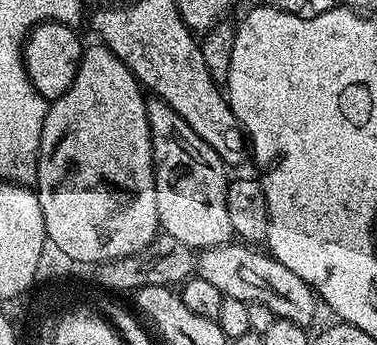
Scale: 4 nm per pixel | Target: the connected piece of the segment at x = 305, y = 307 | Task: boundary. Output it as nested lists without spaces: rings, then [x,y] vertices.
[[[229,242],[217,248],[199,251],[196,256],[197,275],[202,276],[204,282],[212,282],[212,286],[216,286],[223,297],[240,298],[249,303],[264,303],[277,318],[310,326],[318,316],[318,304],[320,308],[318,293],[310,287],[307,280],[300,278],[300,274],[288,270],[288,266],[275,260],[273,255],[265,251],[257,252],[254,248],[257,247],[246,242]]]

